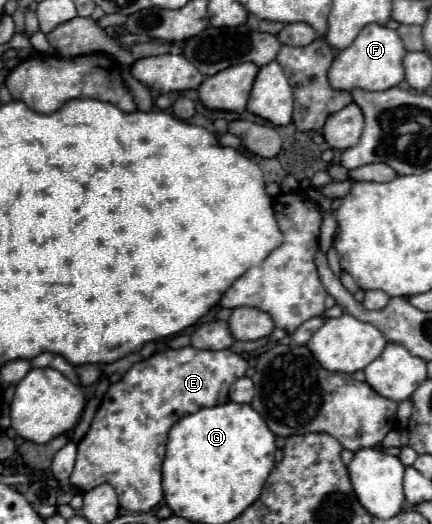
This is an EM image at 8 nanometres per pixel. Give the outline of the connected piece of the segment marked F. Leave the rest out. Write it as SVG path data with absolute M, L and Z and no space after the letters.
M367 25L357 39L343 51L337 53L331 69L329 69L329 83L335 89L351 91L351 87L363 87L367 91L385 91L387 87L395 87L403 81L405 69L403 69L403 57L407 49L403 47L403 41L395 29L383 27L383 25Z

